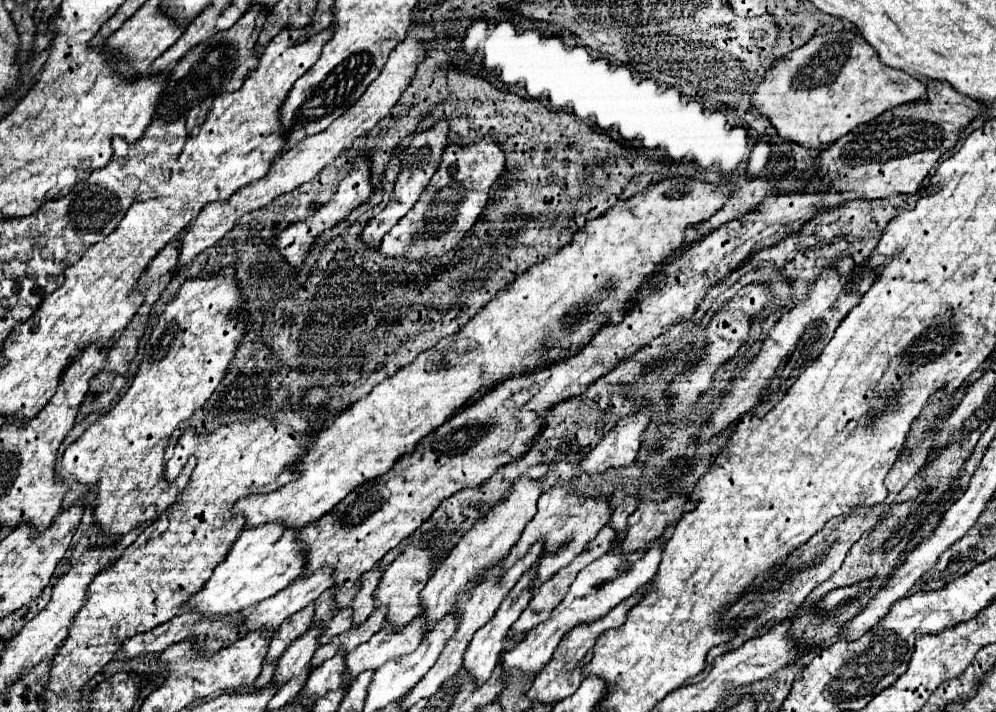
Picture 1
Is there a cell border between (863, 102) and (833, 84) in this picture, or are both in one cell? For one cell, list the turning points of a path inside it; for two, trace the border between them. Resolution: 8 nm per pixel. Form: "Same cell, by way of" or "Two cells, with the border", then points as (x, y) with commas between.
Same cell, by way of (847, 99)

